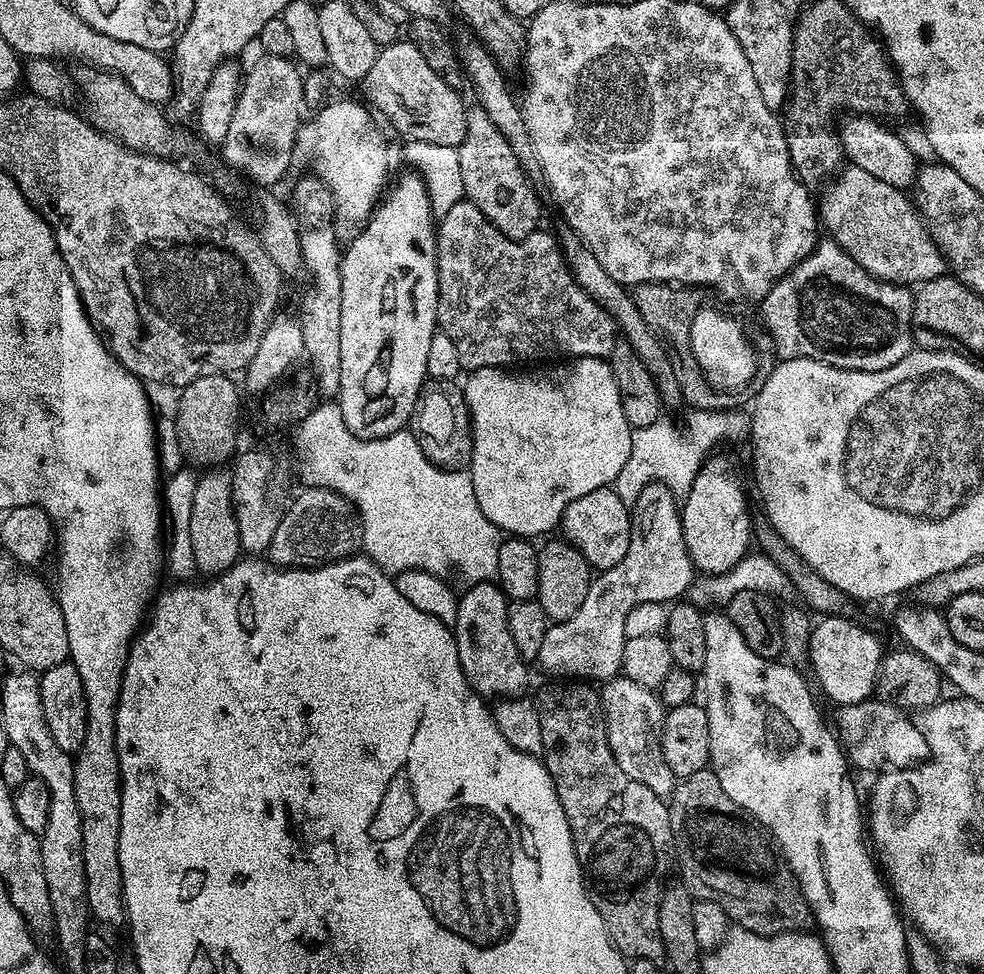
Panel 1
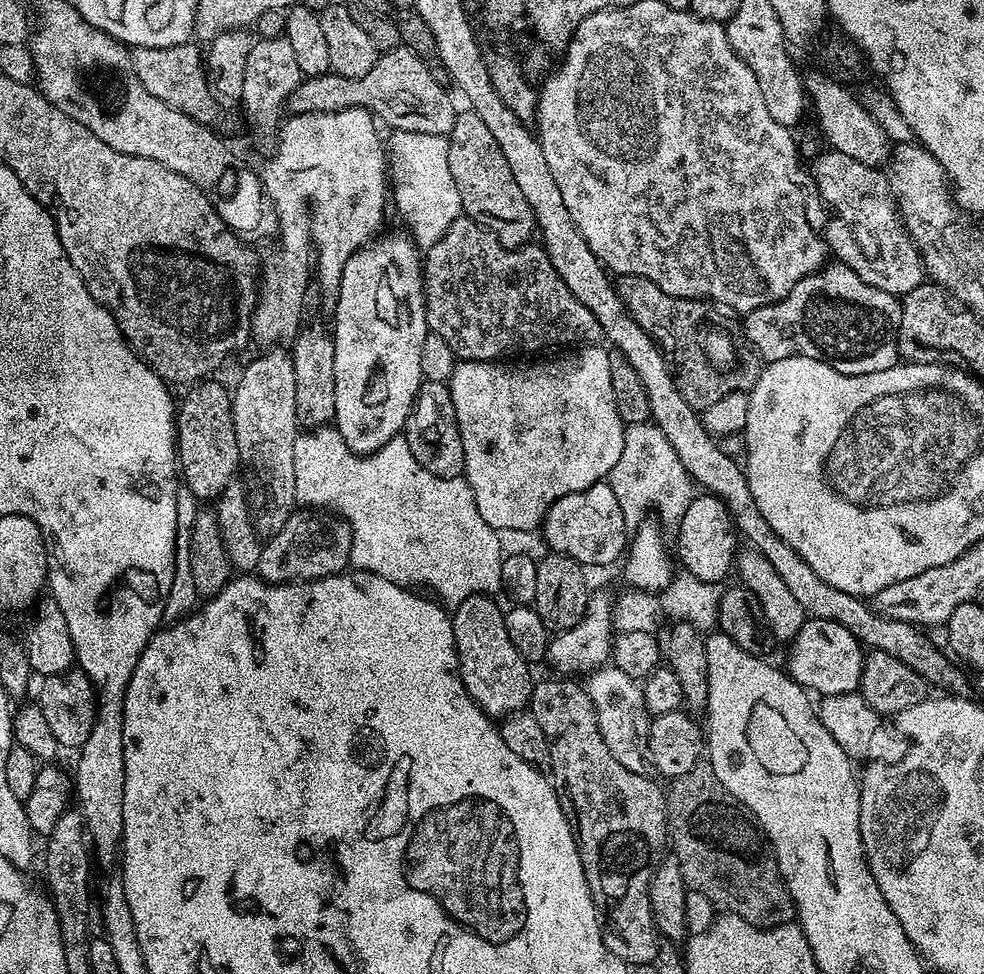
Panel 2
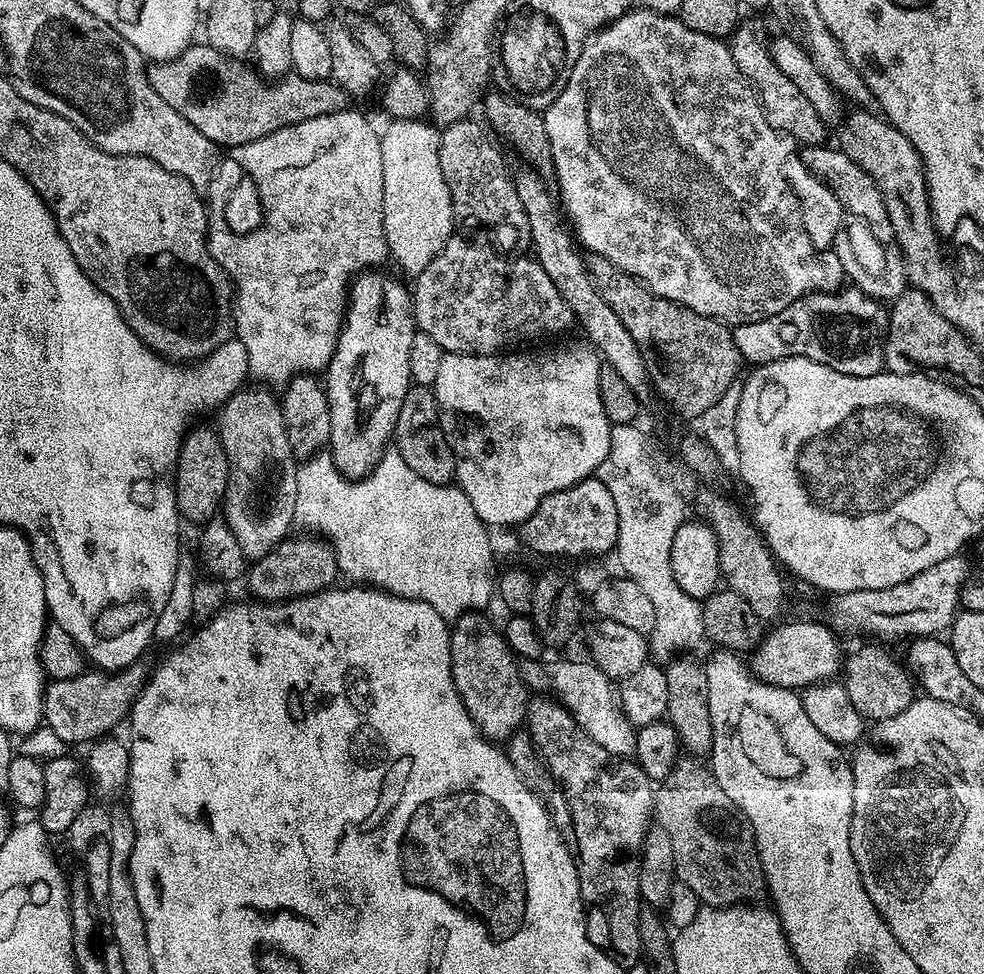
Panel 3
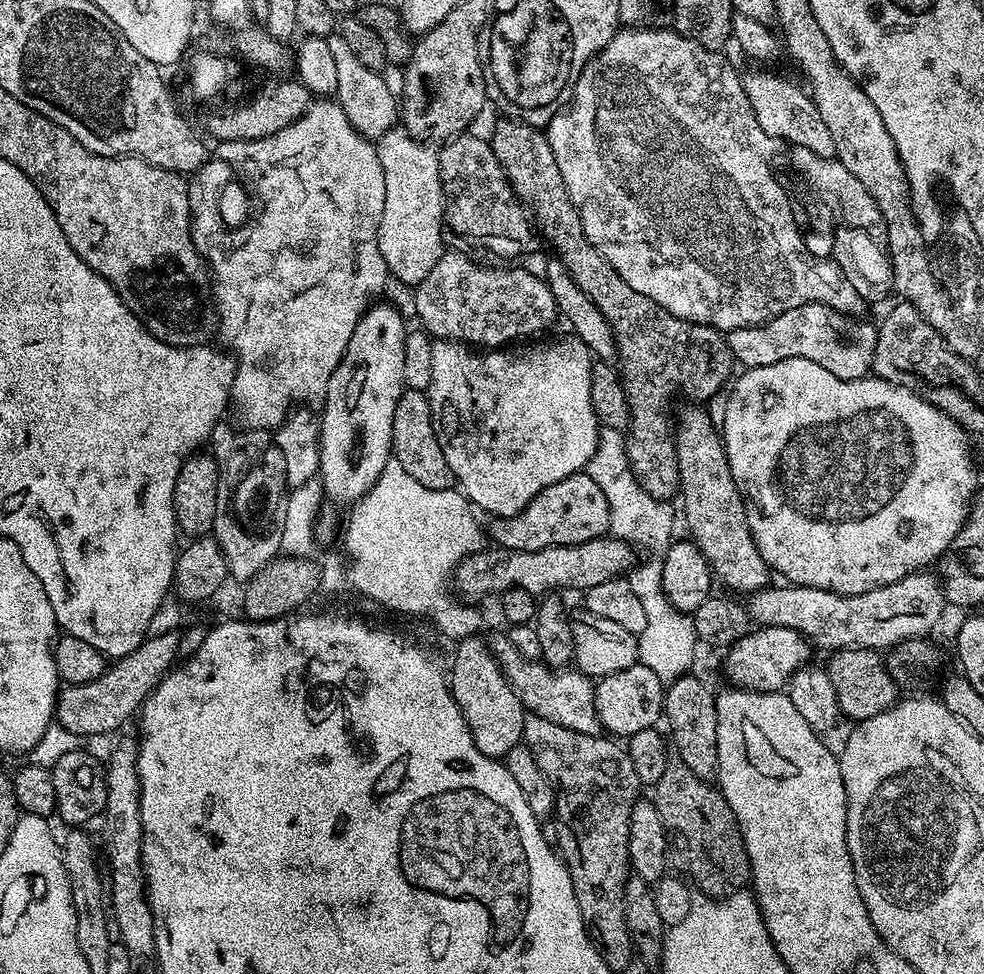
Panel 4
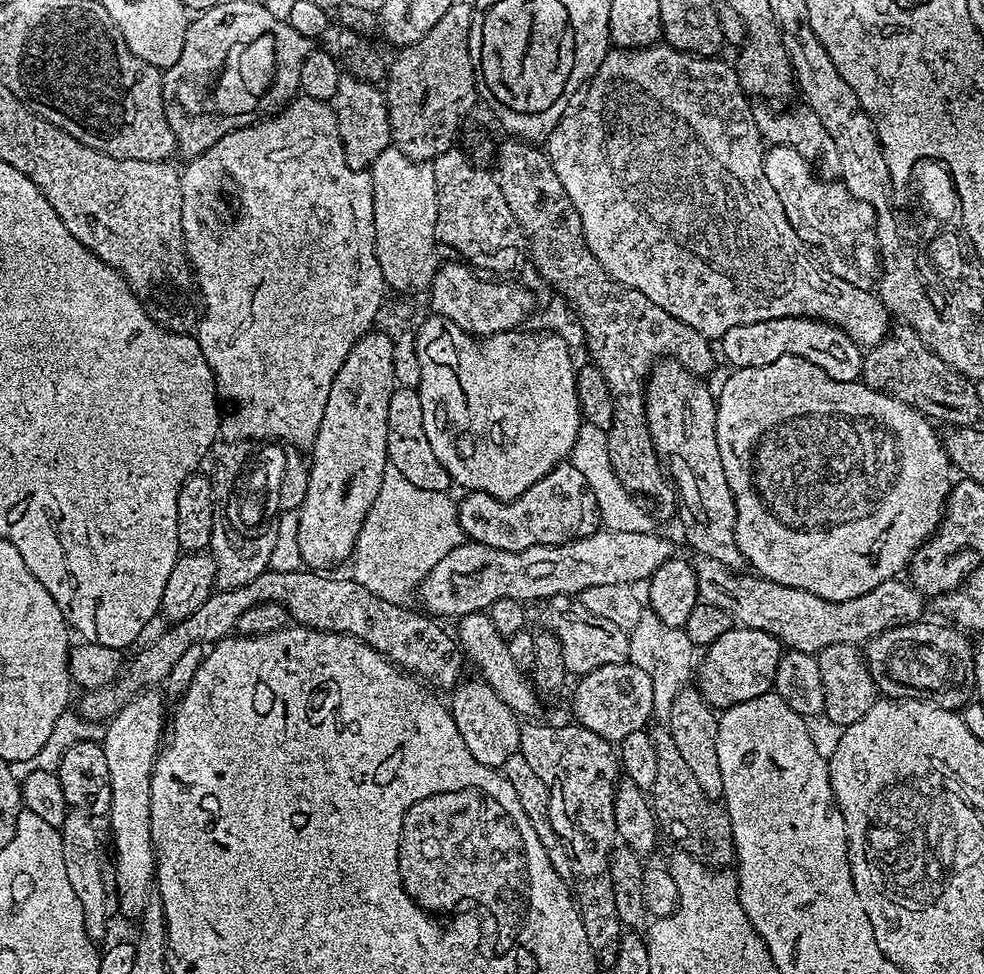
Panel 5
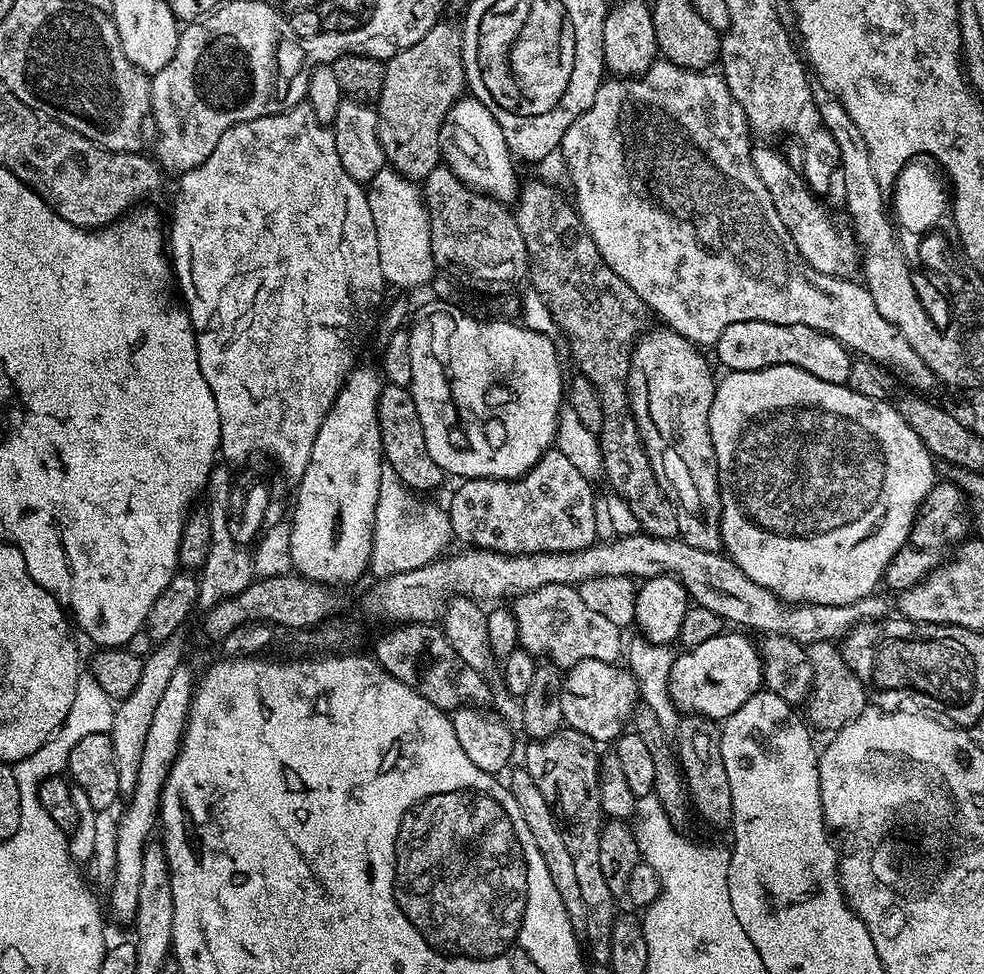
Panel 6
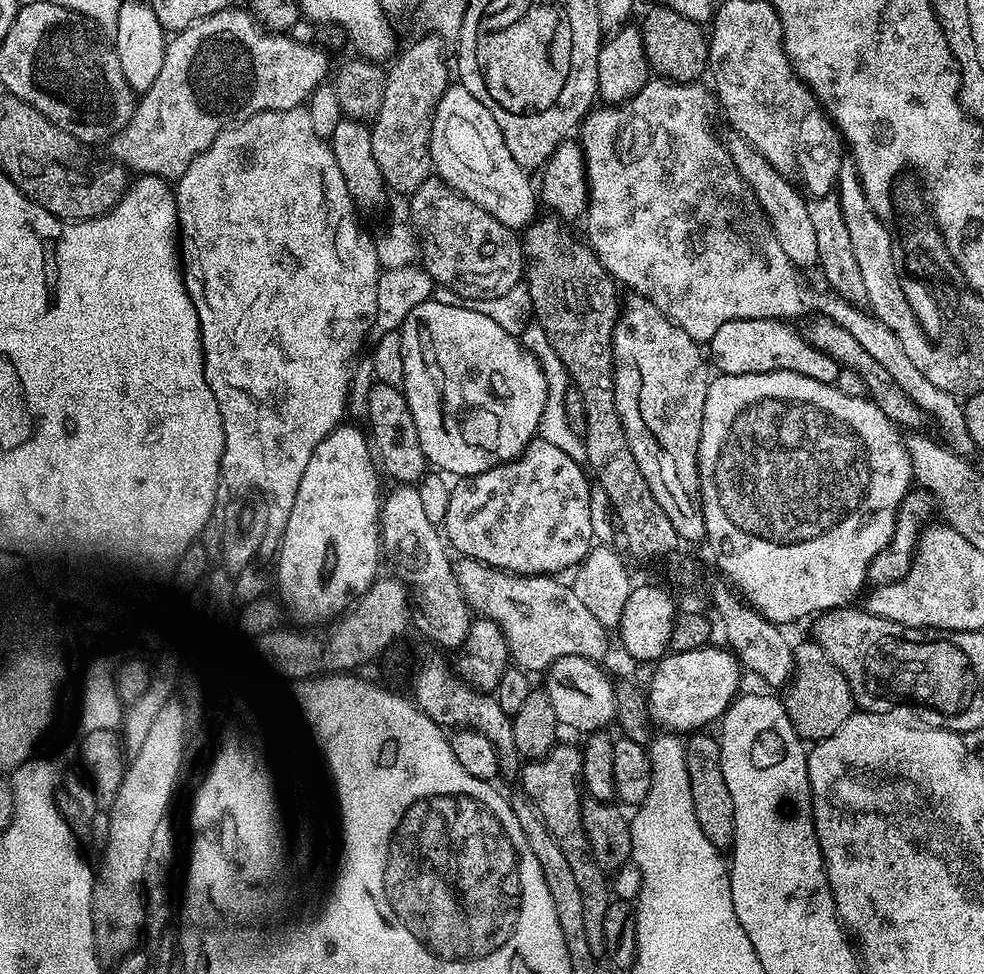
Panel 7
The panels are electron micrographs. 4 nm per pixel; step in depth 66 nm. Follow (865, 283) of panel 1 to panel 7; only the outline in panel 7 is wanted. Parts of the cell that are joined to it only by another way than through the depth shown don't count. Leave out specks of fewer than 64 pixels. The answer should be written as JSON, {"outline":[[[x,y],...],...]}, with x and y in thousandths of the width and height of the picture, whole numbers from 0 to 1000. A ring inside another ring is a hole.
{"outline":[[[743,329],[742,331],[738,331],[738,335],[730,335],[730,343],[726,343],[726,347],[722,351],[722,357],[724,357],[724,366],[722,361],[723,373],[727,375],[727,377],[729,374],[729,376],[732,377],[729,379],[737,386],[745,386],[746,384],[774,384],[775,382],[806,382],[807,384],[815,384],[819,388],[827,388],[836,394],[849,394],[855,380],[854,374],[848,372],[848,368],[843,368],[843,363],[839,363],[826,355],[824,351],[817,346],[816,340],[809,338],[808,341],[805,336],[806,334],[804,332],[796,329]]]}

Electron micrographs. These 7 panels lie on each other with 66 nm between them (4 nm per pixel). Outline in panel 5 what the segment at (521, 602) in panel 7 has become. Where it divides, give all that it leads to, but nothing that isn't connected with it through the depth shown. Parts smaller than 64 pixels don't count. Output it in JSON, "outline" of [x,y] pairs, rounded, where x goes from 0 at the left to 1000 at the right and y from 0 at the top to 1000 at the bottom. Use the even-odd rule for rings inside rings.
{"outline":[[[560,612],[552,617],[550,624],[553,624],[549,628],[553,636],[552,644],[562,649],[567,659],[571,659],[573,683],[582,695],[588,696],[608,688],[608,684],[637,679],[639,650],[632,643],[624,643],[624,639],[596,626],[588,614]]]}

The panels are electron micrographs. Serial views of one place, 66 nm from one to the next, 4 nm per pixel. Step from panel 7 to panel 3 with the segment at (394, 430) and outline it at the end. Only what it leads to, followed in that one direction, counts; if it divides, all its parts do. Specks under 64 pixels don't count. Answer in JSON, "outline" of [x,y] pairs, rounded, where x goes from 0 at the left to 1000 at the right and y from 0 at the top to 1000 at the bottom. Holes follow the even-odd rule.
{"outline":[[[420,396],[409,409],[409,421],[404,421],[404,433],[400,445],[400,463],[409,466],[409,474],[438,497],[458,498],[463,492],[463,471],[447,439],[447,422],[443,403],[435,396]]]}

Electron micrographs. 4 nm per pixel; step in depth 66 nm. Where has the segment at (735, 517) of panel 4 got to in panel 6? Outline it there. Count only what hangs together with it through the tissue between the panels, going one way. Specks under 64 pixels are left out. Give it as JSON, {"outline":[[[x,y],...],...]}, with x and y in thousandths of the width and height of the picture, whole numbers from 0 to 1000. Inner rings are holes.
{"outline":[[[678,335],[670,336],[660,336],[642,355],[642,371],[640,372],[637,388],[638,415],[642,418],[642,428],[646,431],[646,436],[650,443],[650,449],[657,462],[657,470],[661,470],[661,478],[665,483],[665,491],[669,491],[669,499],[673,499],[673,503],[678,507],[680,513],[683,514],[683,518],[687,521],[689,544],[691,545],[690,553],[695,554],[697,561],[705,561],[705,565],[731,567],[734,563],[732,557],[732,500],[730,499],[730,487],[728,486],[728,467],[726,466],[724,451],[722,450],[722,417],[726,413],[730,390],[727,385],[724,387],[724,378],[720,375],[718,368],[711,362],[714,360],[708,354],[702,353],[698,347],[693,343],[689,343],[684,337]]]}

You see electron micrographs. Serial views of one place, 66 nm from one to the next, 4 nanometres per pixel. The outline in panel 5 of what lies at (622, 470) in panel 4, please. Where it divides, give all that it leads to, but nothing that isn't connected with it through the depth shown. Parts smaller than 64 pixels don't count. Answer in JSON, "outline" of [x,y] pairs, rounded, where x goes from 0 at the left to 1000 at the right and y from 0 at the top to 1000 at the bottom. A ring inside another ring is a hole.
{"outline":[[[597,433],[590,434],[588,448],[579,465],[579,475],[585,483],[590,484],[591,489],[596,491],[597,498],[600,499],[605,515],[609,521],[611,539],[617,545],[632,547],[664,545],[664,529],[661,526],[659,528],[650,520],[651,514],[632,499],[631,493],[624,485],[623,474],[620,473],[618,446],[615,440]]]}

